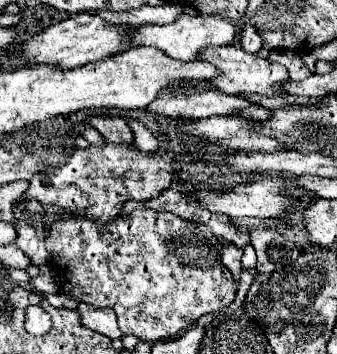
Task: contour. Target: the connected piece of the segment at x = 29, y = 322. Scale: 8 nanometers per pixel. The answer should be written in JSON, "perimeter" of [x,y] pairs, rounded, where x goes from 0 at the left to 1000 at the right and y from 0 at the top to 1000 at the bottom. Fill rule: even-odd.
{"perimeter":[[[119,864],[77,870],[77,932],[95,949],[131,949],[142,938],[142,881]]]}

